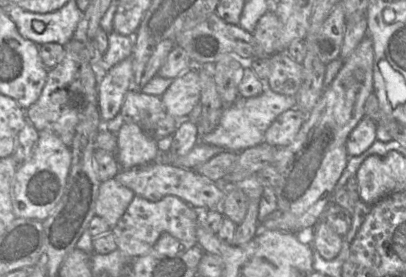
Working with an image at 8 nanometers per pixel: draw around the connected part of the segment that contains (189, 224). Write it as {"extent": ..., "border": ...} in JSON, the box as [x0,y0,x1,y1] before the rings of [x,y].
{"extent":[112,195,199,257],"border":[[[135,195],[123,216],[112,228],[117,249],[130,257],[145,255],[164,233],[170,234],[186,245],[195,245],[199,213],[177,196],[167,195],[159,201],[149,201]]]}

